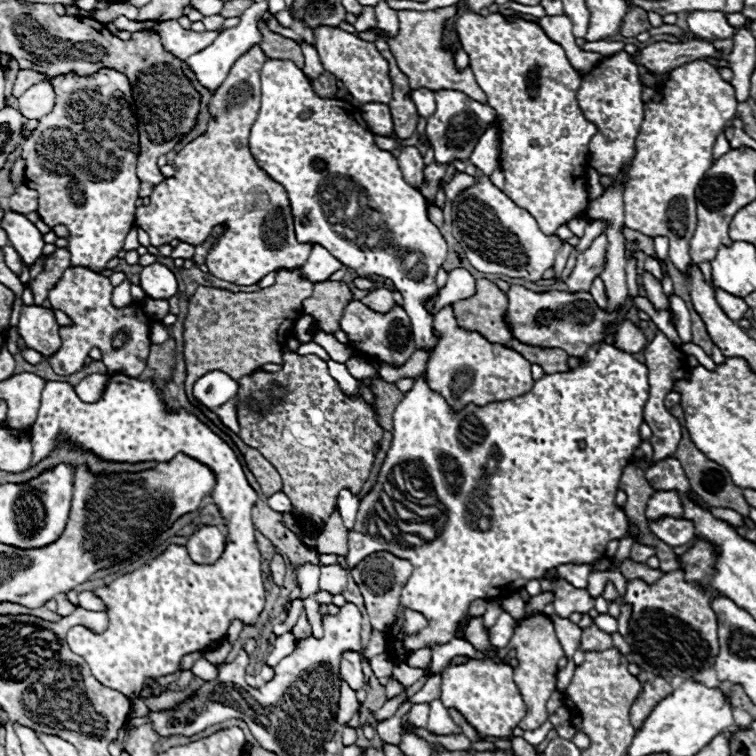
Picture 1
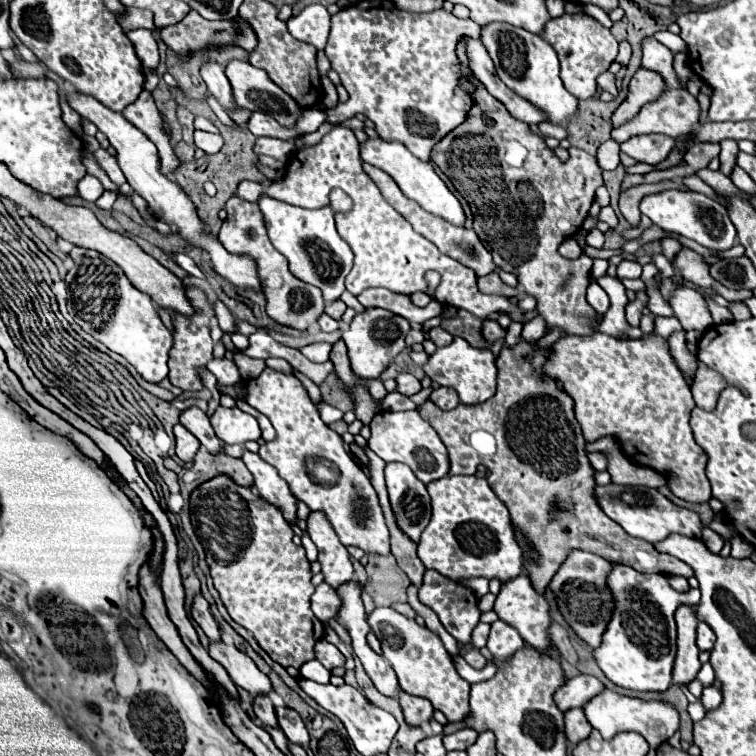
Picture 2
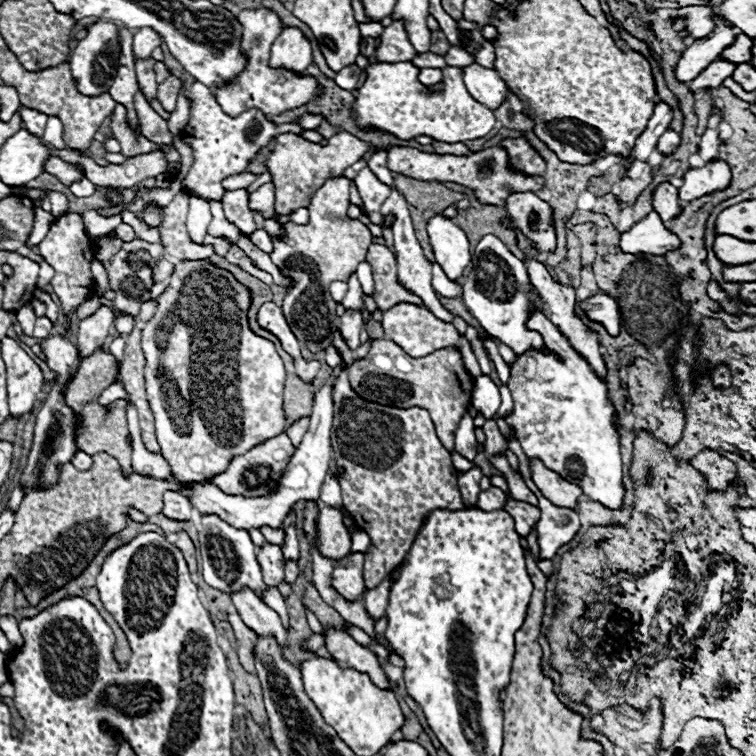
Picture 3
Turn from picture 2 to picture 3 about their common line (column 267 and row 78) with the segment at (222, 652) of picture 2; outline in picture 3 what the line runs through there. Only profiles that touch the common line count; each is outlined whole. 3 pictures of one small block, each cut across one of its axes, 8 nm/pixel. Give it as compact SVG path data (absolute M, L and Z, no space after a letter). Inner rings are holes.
M720 24L716 26L706 38L694 40L684 54L680 56L678 64L676 64L676 80L678 82L690 82L694 80L708 64L712 64L716 60L716 56L728 46L732 44L736 38L732 26L728 24Z

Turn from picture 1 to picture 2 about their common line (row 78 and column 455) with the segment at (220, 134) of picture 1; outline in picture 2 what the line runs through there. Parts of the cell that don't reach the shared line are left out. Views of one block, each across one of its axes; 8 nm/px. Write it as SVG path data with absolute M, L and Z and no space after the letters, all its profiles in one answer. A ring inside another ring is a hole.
M364 164L364 172L376 182L376 186L378 186L380 192L382 192L382 196L412 224L412 228L414 228L418 234L422 234L424 238L428 238L434 246L438 246L438 248L442 250L442 254L446 254L446 256L458 260L460 264L464 264L464 266L468 266L468 268L472 268L478 276L486 276L486 274L490 274L490 272L494 272L494 270L498 268L496 264L492 264L490 252L484 248L484 244L478 240L478 236L476 236L476 232L474 232L472 228L458 228L458 226L450 224L450 222L446 222L446 220L442 220L442 218L438 218L438 216L426 212L422 206L418 206L416 202L412 202L410 198L406 198L406 196L402 194L402 190L398 188L398 184L396 184L390 176L386 176L386 172L374 168L372 164Z

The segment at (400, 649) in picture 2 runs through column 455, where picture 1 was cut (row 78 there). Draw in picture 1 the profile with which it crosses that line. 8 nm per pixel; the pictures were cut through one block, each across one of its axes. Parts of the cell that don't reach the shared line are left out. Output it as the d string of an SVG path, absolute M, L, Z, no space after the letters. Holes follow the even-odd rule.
M704 60L686 62L674 68L668 80L658 88L662 94L654 94L648 102L644 102L644 120L640 124L640 132L636 136L636 156L632 158L628 170L628 182L624 188L624 224L632 230L642 232L644 236L668 238L668 258L670 262L684 272L690 262L690 238L696 228L696 186L704 172L712 166L712 146L716 138L724 132L726 122L730 122L736 114L736 96L730 82L722 80L718 70Z

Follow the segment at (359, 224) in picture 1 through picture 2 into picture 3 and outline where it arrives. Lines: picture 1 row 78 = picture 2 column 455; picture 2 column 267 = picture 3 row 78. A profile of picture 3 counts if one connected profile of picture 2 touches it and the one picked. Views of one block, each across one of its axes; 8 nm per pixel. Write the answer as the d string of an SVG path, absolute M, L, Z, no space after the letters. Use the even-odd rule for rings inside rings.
M188 78L184 88L186 88L186 96L192 98L192 110L190 110L190 120L186 128L182 130L182 140L192 146L194 162L182 186L194 188L204 198L220 200L222 194L226 192L220 184L222 178L244 172L244 168L248 166L248 160L252 160L258 154L258 150L266 146L276 134L294 130L292 124L274 126L272 122L266 120L262 112L256 112L256 108L252 108L250 112L242 112L238 118L230 118L228 114L222 112L210 88L200 84L194 78Z

